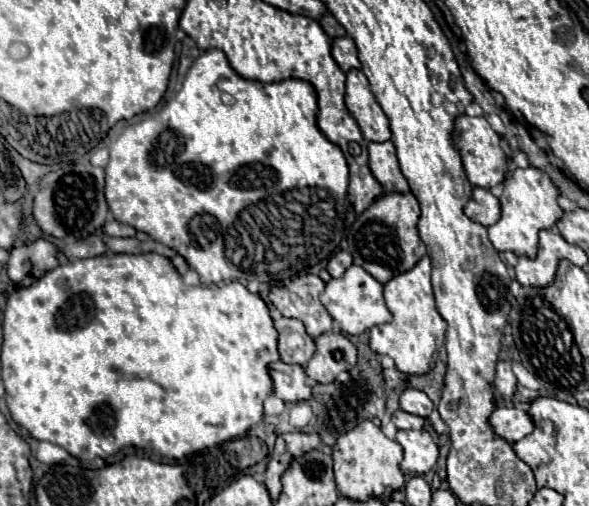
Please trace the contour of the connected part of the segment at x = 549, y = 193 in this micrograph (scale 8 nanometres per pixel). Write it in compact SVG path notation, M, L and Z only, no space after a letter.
M533 165L525 169L515 169L511 177L503 181L503 195L499 197L501 217L495 225L487 227L493 247L497 251L513 251L517 255L533 257L537 251L537 233L541 229L553 227L563 215L563 209L557 205L557 195L557 187L541 169Z

